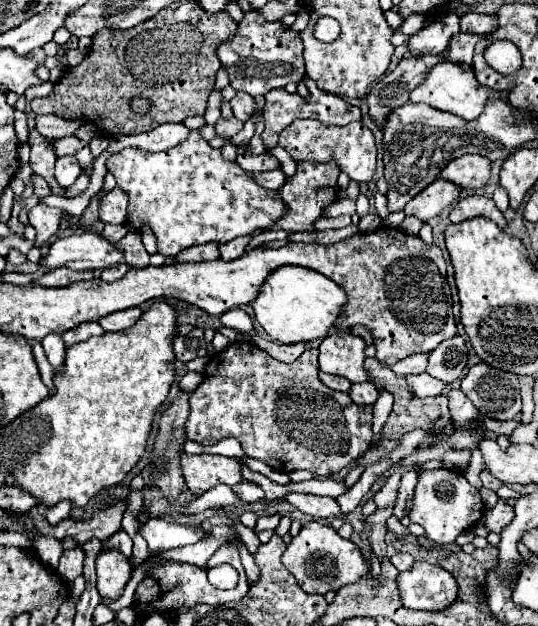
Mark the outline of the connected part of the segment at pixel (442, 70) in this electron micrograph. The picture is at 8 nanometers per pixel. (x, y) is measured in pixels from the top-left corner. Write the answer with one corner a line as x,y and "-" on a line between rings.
439,63
435,65
427,77
423,79
421,85
417,85
413,91
411,91
411,103
425,103
425,105
431,105
439,111
447,111
447,113
453,113
457,117
463,117
463,119
475,119
481,115
487,99
491,97
497,97
497,99
505,99
503,93
497,93
489,87
483,87
477,83
473,71
461,71
459,65
455,63

